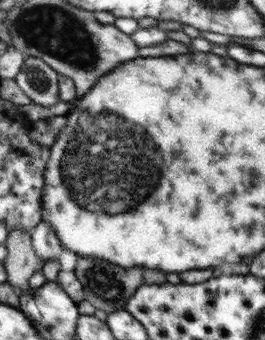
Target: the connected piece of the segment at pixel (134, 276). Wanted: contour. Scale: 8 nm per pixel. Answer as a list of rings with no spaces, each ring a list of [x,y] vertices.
[[[78,256],[74,272],[84,288],[86,301],[96,309],[102,309],[109,314],[125,309],[126,302],[144,283],[143,270],[142,268],[124,269],[105,259]]]

